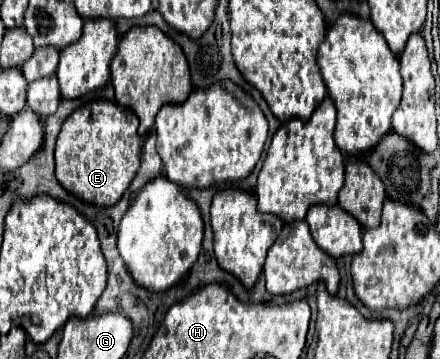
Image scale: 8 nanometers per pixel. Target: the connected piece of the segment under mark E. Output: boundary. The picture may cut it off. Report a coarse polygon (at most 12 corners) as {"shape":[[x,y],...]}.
{"shape":[[94,99],[64,121],[56,179],[110,207],[140,167],[138,117]]}

